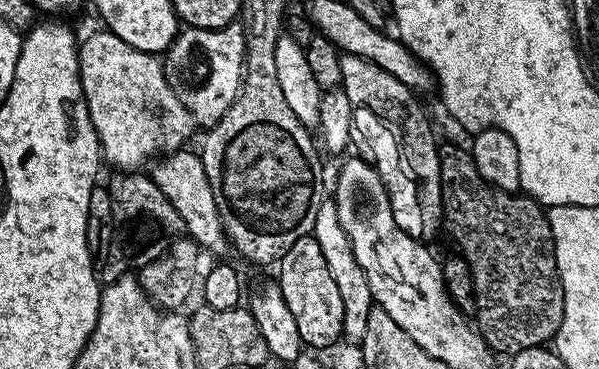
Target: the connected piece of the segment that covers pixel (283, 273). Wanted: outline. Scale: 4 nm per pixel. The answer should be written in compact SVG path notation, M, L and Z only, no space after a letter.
M313 236L297 240L277 264L278 270L279 287L285 296L285 304L289 304L289 312L293 312L293 320L297 320L297 332L301 332L304 347L318 352L323 352L326 346L334 347L343 338L345 308L341 304L337 283L329 273L329 264L325 264L321 244L317 244Z

